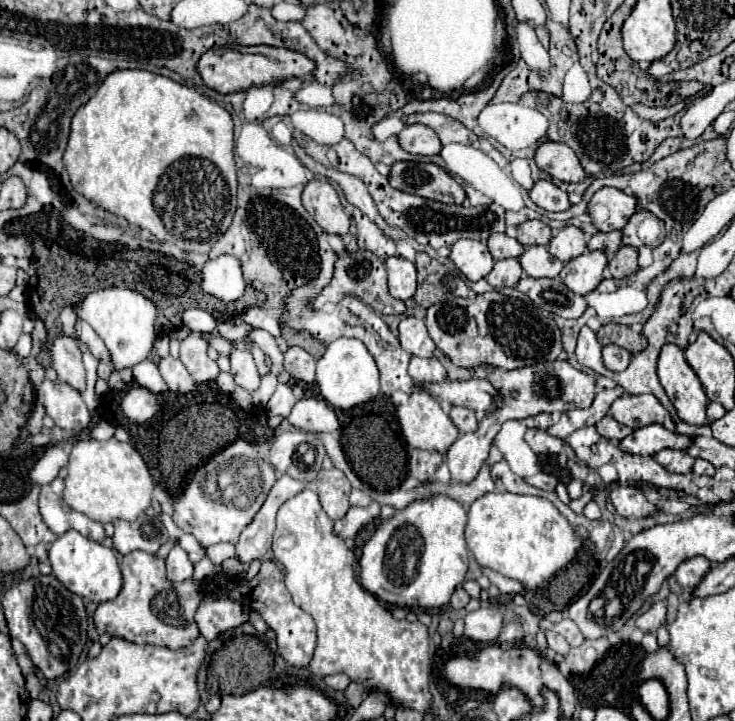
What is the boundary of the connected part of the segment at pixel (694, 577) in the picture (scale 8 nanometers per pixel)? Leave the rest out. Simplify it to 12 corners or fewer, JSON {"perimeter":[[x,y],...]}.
{"perimeter":[[702,556],[678,566],[674,578],[682,588],[696,586],[710,570]]}

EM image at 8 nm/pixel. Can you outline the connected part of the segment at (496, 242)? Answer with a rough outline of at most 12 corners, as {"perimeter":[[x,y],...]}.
{"perimeter":[[492,234],[488,250],[494,260],[520,258],[524,246],[506,234]]}

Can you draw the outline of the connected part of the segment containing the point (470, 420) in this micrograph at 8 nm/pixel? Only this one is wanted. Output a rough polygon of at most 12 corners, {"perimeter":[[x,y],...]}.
{"perimeter":[[452,406],[448,416],[462,434],[478,428],[474,410]]}

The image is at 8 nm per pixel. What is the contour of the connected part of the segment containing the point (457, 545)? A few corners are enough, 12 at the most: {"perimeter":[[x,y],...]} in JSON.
{"perimeter":[[414,500],[362,548],[360,584],[440,608],[466,578],[466,508]]}

